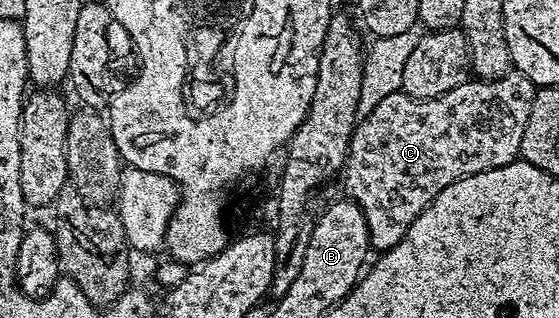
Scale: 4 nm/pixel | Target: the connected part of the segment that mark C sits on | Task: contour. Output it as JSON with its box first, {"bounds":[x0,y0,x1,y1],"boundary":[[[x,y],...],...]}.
{"bounds":[344,70,536,254],"boundary":[[[511,70],[508,74],[504,74],[495,80],[468,79],[460,86],[456,86],[456,90],[448,90],[448,94],[440,94],[440,98],[417,100],[400,91],[396,94],[388,94],[388,98],[383,98],[382,101],[376,102],[376,110],[372,110],[355,123],[354,133],[350,136],[350,149],[346,155],[346,163],[344,165],[344,176],[346,174],[345,195],[354,200],[356,206],[360,206],[360,210],[364,214],[364,222],[370,231],[371,249],[375,253],[381,254],[387,252],[392,246],[396,246],[396,242],[400,242],[400,238],[404,238],[404,234],[408,234],[412,222],[416,222],[416,218],[420,218],[422,211],[434,201],[436,194],[440,194],[440,190],[448,190],[448,186],[452,186],[452,182],[460,182],[460,178],[468,178],[472,174],[480,174],[489,168],[508,166],[519,159],[520,142],[524,138],[524,126],[528,126],[528,110],[535,91],[536,85],[523,72]]]}

